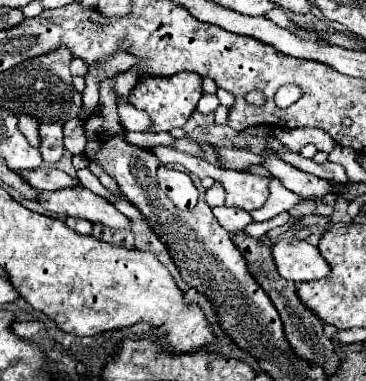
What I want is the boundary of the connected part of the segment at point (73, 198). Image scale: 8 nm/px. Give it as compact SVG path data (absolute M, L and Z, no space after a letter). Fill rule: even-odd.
M71 186L63 190L41 192L37 202L55 214L65 214L73 218L87 218L89 222L99 222L115 230L129 228L129 218L123 216L113 204L93 194L89 188Z

